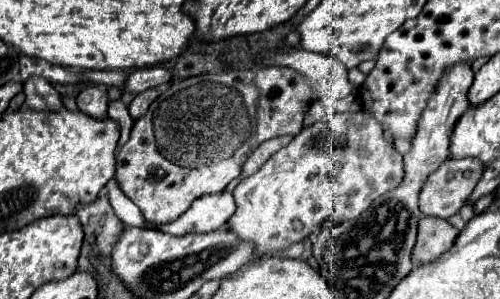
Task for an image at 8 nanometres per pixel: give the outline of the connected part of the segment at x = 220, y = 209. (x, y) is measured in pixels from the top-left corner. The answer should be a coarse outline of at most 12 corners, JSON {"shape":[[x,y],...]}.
{"shape":[[227,191],[203,195],[173,223],[171,235],[223,229],[235,211]]}

